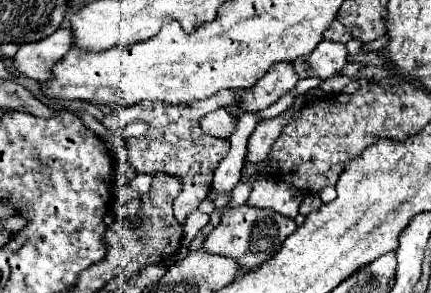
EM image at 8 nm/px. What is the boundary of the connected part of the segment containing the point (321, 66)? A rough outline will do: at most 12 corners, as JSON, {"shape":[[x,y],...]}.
{"shape":[[322,41],[294,61],[300,79],[330,79],[346,65],[346,45]]}

